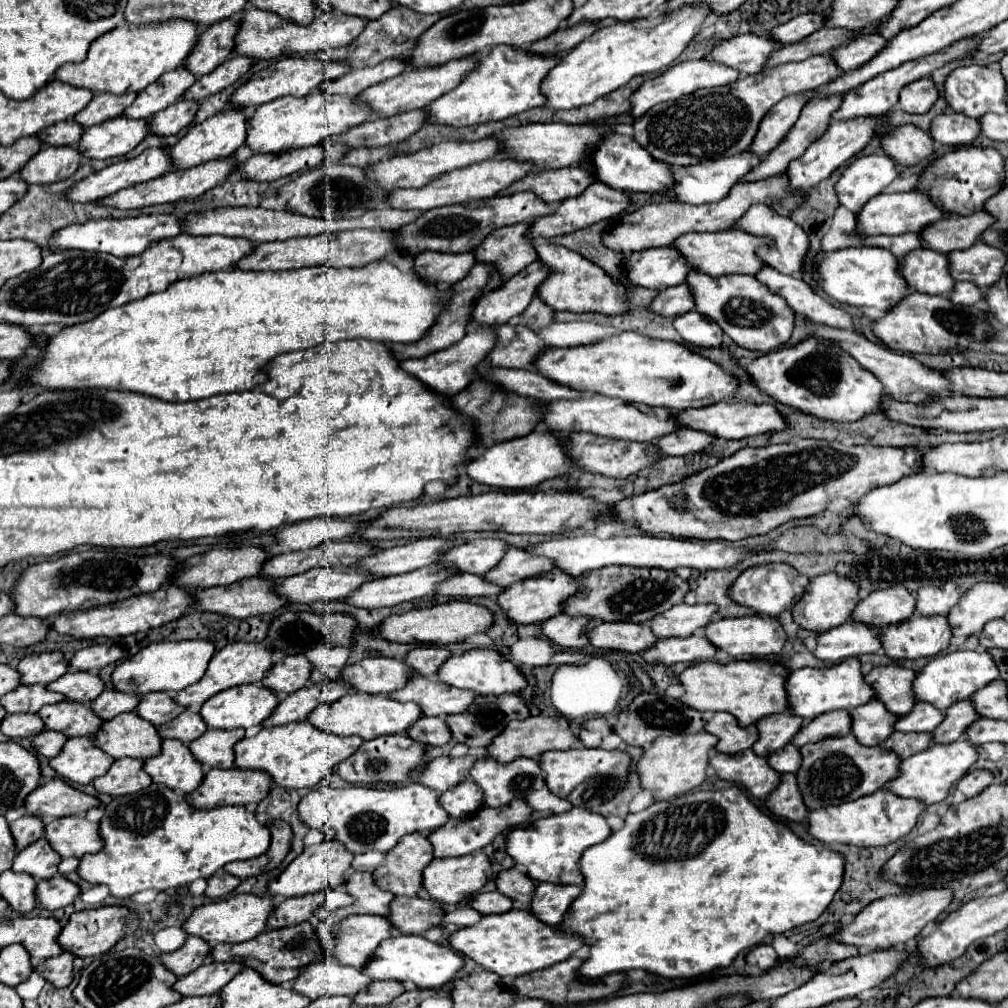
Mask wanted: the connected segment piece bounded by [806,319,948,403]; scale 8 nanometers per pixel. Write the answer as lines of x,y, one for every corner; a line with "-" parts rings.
806,319
806,329
810,333
810,337
822,339
822,341
832,341
836,343
842,351
846,351
850,357
854,357
864,369
868,369
870,373
874,373
878,377
878,381
888,389
888,393
898,399
898,401
912,401
912,403
922,403
930,397
942,395
948,389
948,381
942,377
942,373
936,373
928,367
924,367
922,363
918,363
914,357
908,355
900,355
900,353
892,353
886,347
868,341
864,335
850,331
850,329
836,329
836,327
828,327
828,325
818,325
810,319

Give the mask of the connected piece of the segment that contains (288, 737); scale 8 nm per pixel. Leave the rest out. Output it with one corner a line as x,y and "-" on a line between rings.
308,719
294,721
286,725
272,725
262,727
258,735
244,737
234,745
236,753
236,767
240,769
262,769
268,771
276,785
300,789
300,787
314,787
320,783
332,767
348,759
354,751
358,751
358,745
362,745
362,737
336,737
328,731
316,729

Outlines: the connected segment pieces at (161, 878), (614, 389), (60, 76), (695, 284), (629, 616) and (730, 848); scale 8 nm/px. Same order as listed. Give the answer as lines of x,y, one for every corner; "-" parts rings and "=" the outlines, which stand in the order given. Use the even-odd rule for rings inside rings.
152,783
144,791
112,799
106,805
106,815
100,821
100,831
104,837
102,851
82,857
78,873
82,879
86,879
92,885
100,885
100,883
108,885
110,895
122,899
132,897
134,893
144,889
168,891
168,889
186,887
200,877
204,879
212,877
226,863
260,857
270,847
270,831
266,829
266,825
262,825
256,819
254,811
248,811
242,805
196,809
186,801
184,795
178,795
174,789
160,783
=
634,331
604,337
588,345
548,347
536,357
532,369
538,375
550,377
550,381
566,385
574,391
616,397
624,403
656,403
650,407
664,405
666,409
674,411
682,411
688,407
706,407
710,403
726,399
728,395
734,395
736,391
736,379
724,373
716,363
692,353
688,347
674,341
642,337
-
710,395
714,395
714,399
=
182,19
158,21
148,25
124,23
92,41
88,57
82,63
64,63
58,69
56,79
76,87
86,87
92,93
110,91
120,95
126,91
142,91
150,83
158,81
158,77
166,71
174,71
184,65
186,57
198,43
198,35
198,25
194,25
194,21
=
690,271
686,277
690,293
694,297
696,311
710,317
720,325
720,329
740,347
768,353
784,345
794,329
794,311
782,301
782,297
770,293
752,275
722,275
720,279
=
602,567
582,575
580,591
566,603
564,613
588,615
600,621
652,621
656,615
668,611
674,605
684,603
690,591
688,581
680,579
674,571
666,569
640,569
640,567
=
730,787
730,789
720,789
720,791
696,791
696,793
686,793
682,797
674,797
668,801
656,801
644,811
630,813
626,817
626,823
620,831
614,831
606,841
588,847
580,859
582,875
584,875
584,891
582,895
572,903
570,913
566,913
566,923
560,925
560,929
570,929
576,931
578,935
586,937
586,943
590,945
590,957
584,961
580,975
586,979
598,979
608,973
622,973
622,971
632,971
632,969
644,969
652,975
664,977
664,979
696,979
704,973
710,973
720,967
728,967
736,955
744,949
756,947
764,943
766,937
778,935
784,931
790,931
794,927
800,927
804,923
810,923
818,919
826,907
830,905
832,897
842,885
844,879
844,867
846,859
842,853
830,851
822,845
812,845
796,837
796,833
784,825
782,821
766,815
760,811
748,795
740,787

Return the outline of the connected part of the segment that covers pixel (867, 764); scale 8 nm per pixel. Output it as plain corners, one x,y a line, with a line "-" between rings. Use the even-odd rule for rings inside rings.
850,733
846,737
830,737
818,743
810,743
802,747
802,767
798,769
798,785
804,795
804,803
810,811
838,805
850,799
858,799
862,795
870,795
898,777
898,769
902,759
886,747
866,747
858,743
858,739

